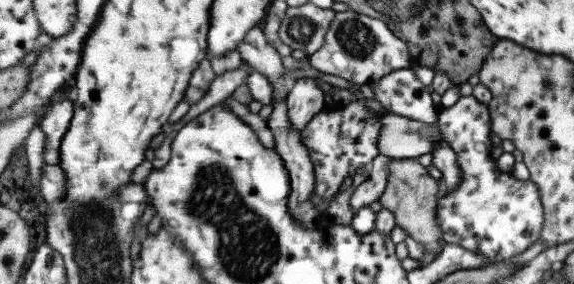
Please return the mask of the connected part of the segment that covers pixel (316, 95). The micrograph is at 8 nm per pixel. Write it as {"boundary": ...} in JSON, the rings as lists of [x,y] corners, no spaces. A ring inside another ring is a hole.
{"boundary":[[[299,78],[293,88],[289,91],[287,104],[289,107],[289,118],[293,125],[291,128],[302,131],[312,119],[314,119],[326,106],[326,97],[324,97],[322,87],[318,85],[316,78]]]}

